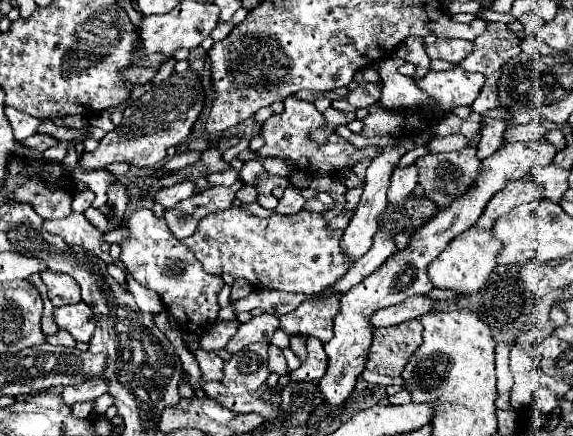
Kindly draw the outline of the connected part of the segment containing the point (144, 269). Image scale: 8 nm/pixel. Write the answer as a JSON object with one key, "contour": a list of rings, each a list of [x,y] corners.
{"contour":[[[135,210],[127,216],[125,226],[131,236],[121,244],[121,262],[141,286],[161,296],[167,312],[175,316],[179,328],[185,328],[187,324],[187,328],[201,334],[203,328],[217,322],[217,294],[223,288],[221,276],[207,274],[193,252],[173,236],[165,218],[155,216],[153,210]]]}

